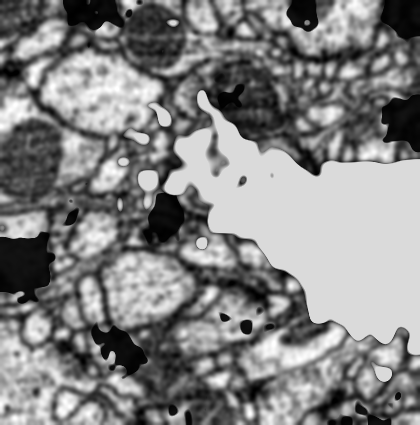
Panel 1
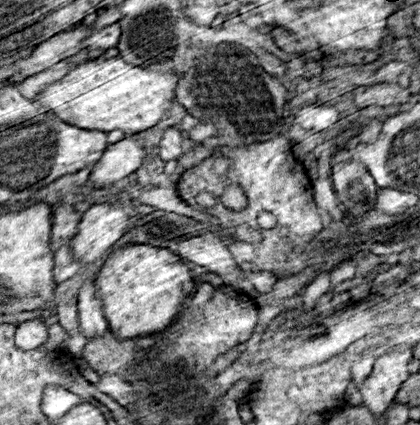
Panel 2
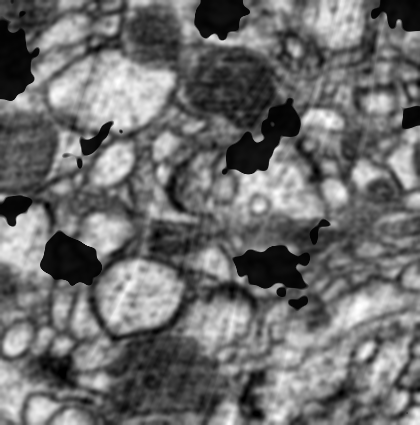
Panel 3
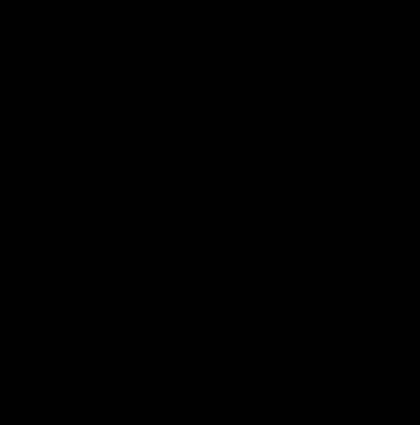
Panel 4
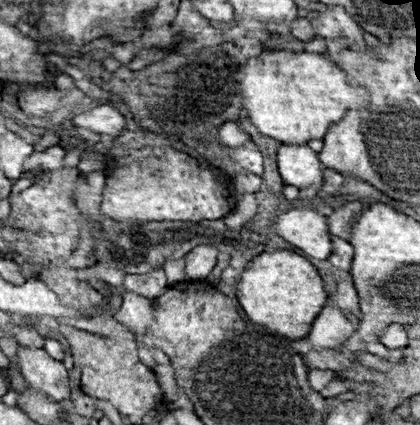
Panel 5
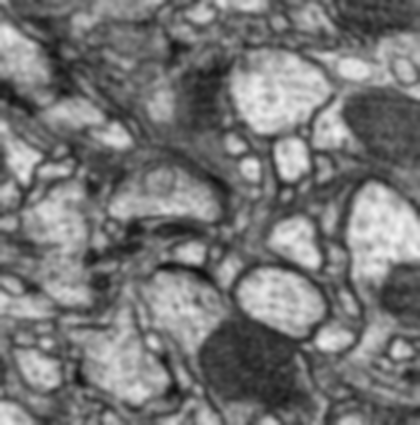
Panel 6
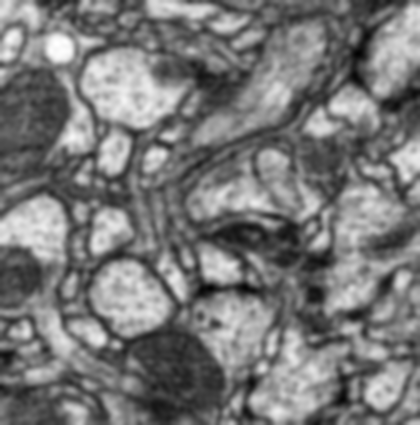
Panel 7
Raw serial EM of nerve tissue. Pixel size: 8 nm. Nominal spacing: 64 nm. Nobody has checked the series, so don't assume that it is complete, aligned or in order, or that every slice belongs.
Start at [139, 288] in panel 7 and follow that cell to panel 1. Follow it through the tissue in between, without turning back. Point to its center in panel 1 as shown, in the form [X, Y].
[145, 286]

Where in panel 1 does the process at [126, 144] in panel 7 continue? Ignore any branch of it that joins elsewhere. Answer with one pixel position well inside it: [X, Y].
[114, 170]

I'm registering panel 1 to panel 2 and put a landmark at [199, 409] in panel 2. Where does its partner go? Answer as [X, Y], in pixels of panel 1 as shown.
[194, 397]

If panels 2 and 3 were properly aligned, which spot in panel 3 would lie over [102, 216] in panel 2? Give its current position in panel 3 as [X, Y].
[100, 223]

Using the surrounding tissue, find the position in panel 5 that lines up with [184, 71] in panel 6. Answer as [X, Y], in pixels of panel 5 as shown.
[189, 61]

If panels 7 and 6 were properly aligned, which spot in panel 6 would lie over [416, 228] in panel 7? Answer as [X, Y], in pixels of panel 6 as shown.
[5, 236]

